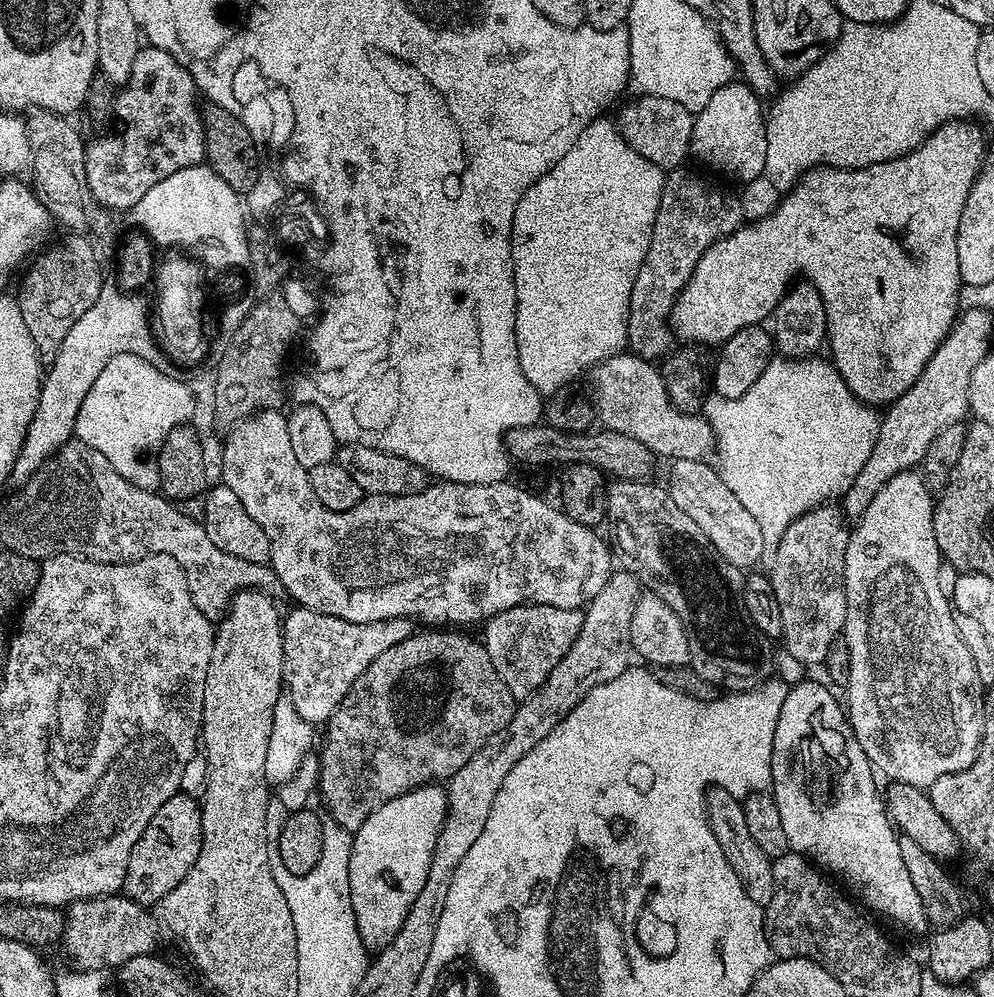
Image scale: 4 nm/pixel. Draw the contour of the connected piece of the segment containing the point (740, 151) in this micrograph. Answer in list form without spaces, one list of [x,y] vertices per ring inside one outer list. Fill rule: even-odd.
[[[733,82],[714,90],[714,94],[708,97],[701,107],[705,108],[700,113],[697,111],[692,121],[691,155],[697,156],[702,163],[709,164],[716,172],[725,172],[732,180],[747,182],[763,177],[766,166],[767,126],[765,124],[766,112],[764,108],[760,109],[760,104],[762,104],[761,97],[743,82]]]

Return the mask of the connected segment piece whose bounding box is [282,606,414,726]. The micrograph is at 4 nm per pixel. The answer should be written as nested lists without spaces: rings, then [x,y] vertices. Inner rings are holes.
[[[296,606],[293,609],[282,620],[284,688],[294,710],[298,710],[304,721],[313,726],[327,725],[362,670],[366,670],[374,658],[390,650],[390,646],[398,646],[398,642],[411,636],[414,631],[413,621],[406,616],[359,624],[309,608]]]

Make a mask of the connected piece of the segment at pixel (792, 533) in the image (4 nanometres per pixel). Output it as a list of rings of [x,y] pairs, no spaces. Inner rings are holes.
[[[835,503],[821,504],[802,514],[782,534],[775,552],[771,553],[774,598],[778,598],[778,610],[782,614],[782,643],[784,648],[800,664],[823,665],[830,642],[841,635],[846,622],[846,590],[844,589],[844,555],[848,545],[849,529],[844,528],[846,517]]]

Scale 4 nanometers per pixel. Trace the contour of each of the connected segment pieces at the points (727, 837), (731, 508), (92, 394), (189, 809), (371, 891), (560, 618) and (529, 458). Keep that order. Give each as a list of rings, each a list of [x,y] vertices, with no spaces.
[[[711,787],[704,798],[704,812],[708,816],[708,825],[716,839],[716,846],[722,850],[724,863],[730,866],[734,879],[738,881],[742,890],[746,890],[751,903],[766,906],[774,892],[772,860],[750,835],[750,826],[746,826],[743,803],[726,790]]]
[[[673,460],[667,466],[668,481],[666,487],[670,498],[674,498],[678,510],[682,510],[694,522],[698,522],[698,530],[706,534],[706,538],[718,550],[718,554],[733,569],[752,570],[757,567],[760,556],[765,555],[762,542],[762,530],[758,530],[758,522],[750,515],[750,510],[734,498],[734,490],[726,486],[724,477],[711,463],[703,460]]]
[[[118,354],[102,366],[102,374],[94,378],[94,386],[86,394],[86,402],[82,402],[82,410],[78,410],[75,439],[86,442],[86,446],[94,446],[98,454],[106,457],[106,462],[122,474],[134,486],[149,490],[159,489],[160,471],[156,454],[159,452],[166,434],[174,430],[176,424],[187,424],[192,416],[192,392],[180,378],[166,378],[162,370],[154,370],[150,362],[138,358],[134,354]]]
[[[178,791],[162,806],[150,822],[146,822],[146,830],[142,830],[142,838],[134,846],[130,854],[130,862],[126,870],[126,878],[122,889],[123,895],[141,906],[156,906],[161,900],[190,874],[190,866],[198,862],[198,854],[202,850],[202,814],[201,801],[194,796]]]
[[[427,784],[374,810],[354,833],[349,862],[350,900],[358,934],[369,953],[375,954],[390,946],[394,934],[402,930],[402,922],[406,922],[414,898],[422,891],[422,882],[426,882],[430,858],[434,858],[434,842],[438,842],[447,813],[445,789]]]
[[[525,602],[498,613],[483,625],[483,646],[490,654],[490,662],[494,662],[494,670],[498,670],[515,700],[522,701],[541,688],[554,666],[562,662],[566,650],[574,646],[574,638],[578,638],[583,621],[583,611],[578,608]]]
[[[537,422],[512,428],[504,436],[504,451],[509,461],[525,464],[528,468],[544,468],[547,464],[589,464],[617,480],[643,480],[651,477],[654,457],[652,451],[626,434],[607,430],[589,430],[583,434],[553,428],[547,422]]]

